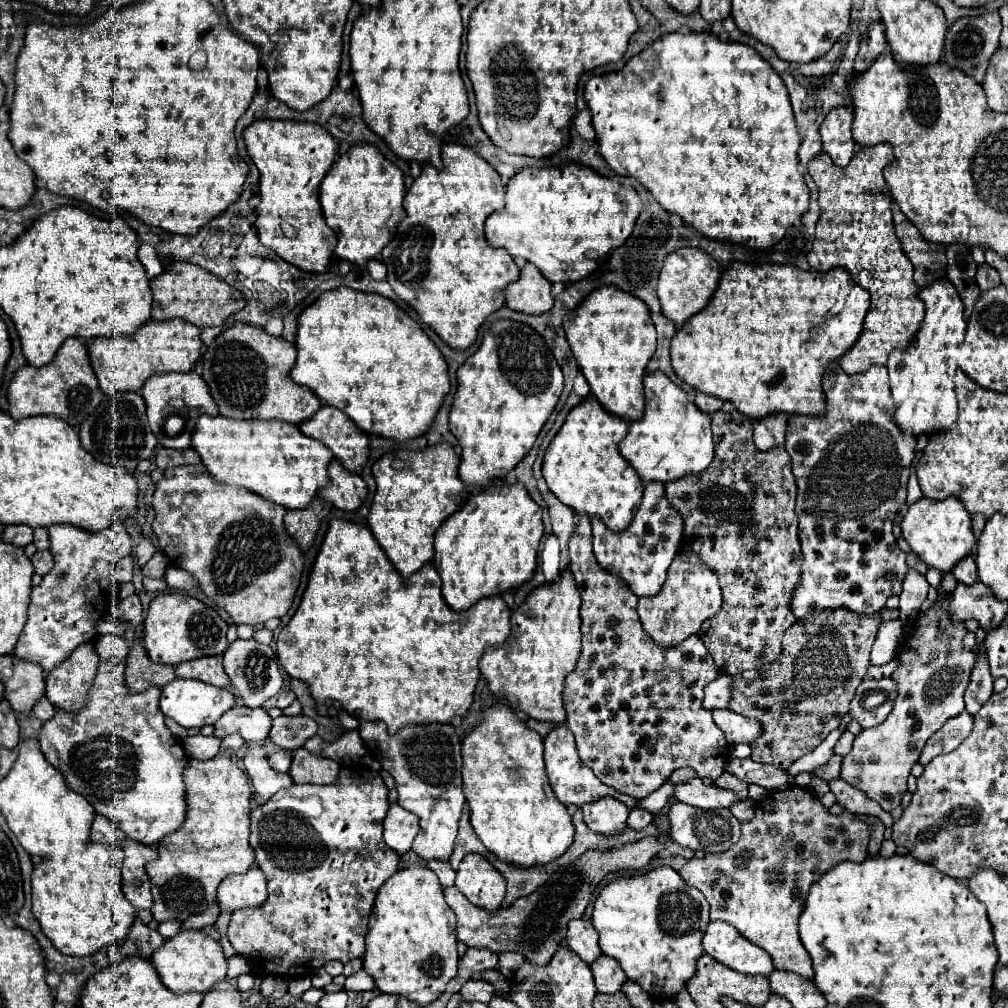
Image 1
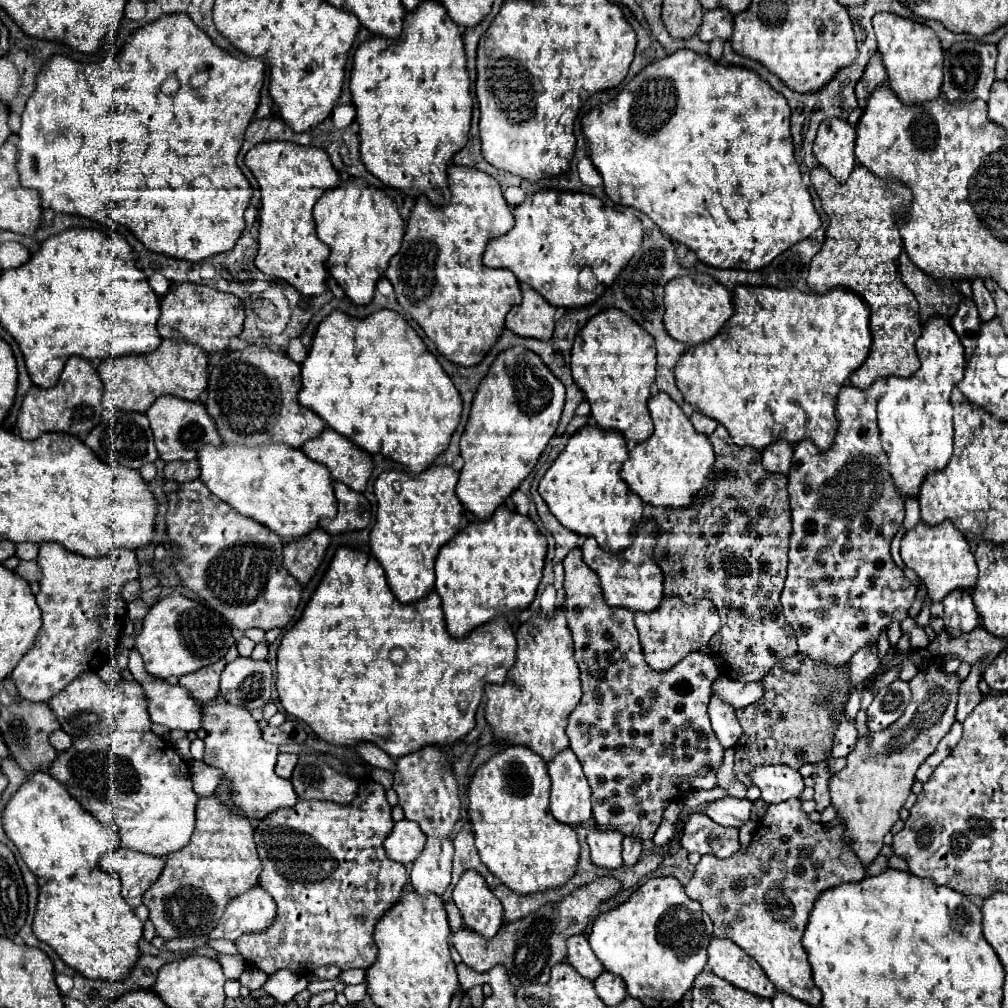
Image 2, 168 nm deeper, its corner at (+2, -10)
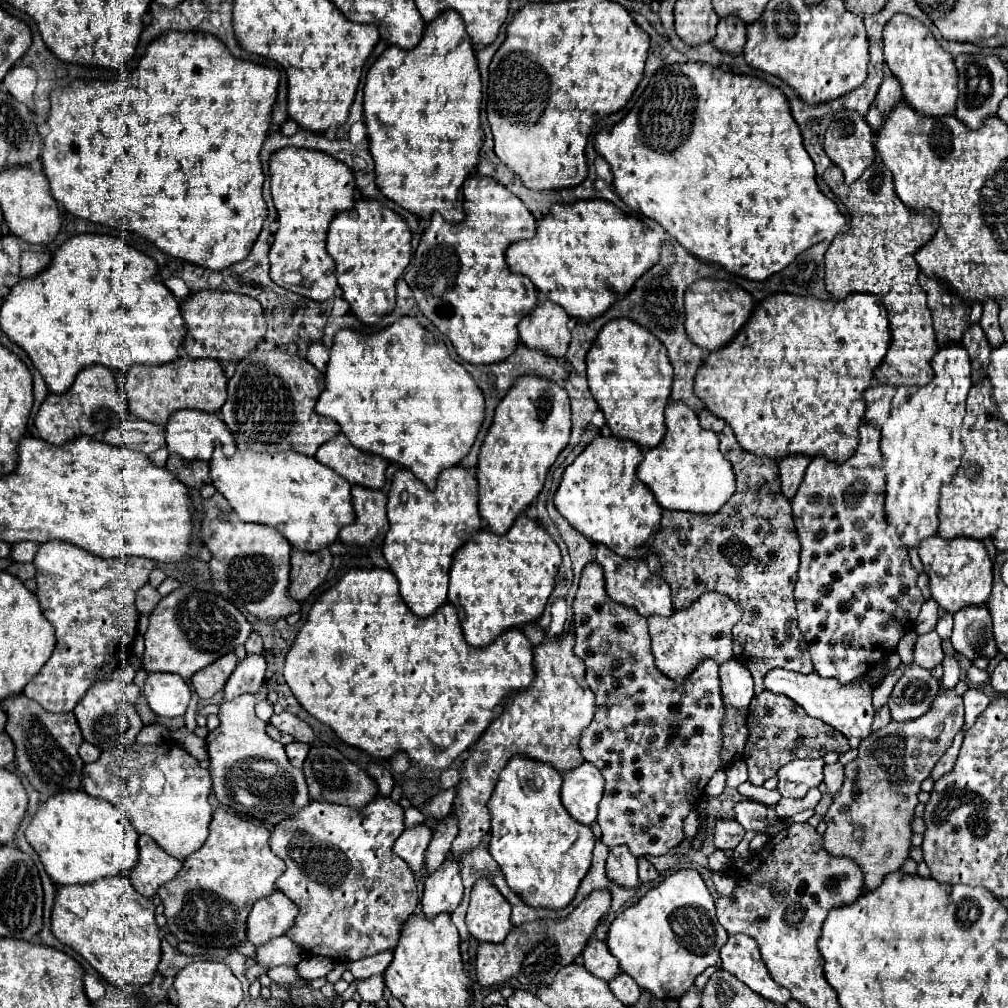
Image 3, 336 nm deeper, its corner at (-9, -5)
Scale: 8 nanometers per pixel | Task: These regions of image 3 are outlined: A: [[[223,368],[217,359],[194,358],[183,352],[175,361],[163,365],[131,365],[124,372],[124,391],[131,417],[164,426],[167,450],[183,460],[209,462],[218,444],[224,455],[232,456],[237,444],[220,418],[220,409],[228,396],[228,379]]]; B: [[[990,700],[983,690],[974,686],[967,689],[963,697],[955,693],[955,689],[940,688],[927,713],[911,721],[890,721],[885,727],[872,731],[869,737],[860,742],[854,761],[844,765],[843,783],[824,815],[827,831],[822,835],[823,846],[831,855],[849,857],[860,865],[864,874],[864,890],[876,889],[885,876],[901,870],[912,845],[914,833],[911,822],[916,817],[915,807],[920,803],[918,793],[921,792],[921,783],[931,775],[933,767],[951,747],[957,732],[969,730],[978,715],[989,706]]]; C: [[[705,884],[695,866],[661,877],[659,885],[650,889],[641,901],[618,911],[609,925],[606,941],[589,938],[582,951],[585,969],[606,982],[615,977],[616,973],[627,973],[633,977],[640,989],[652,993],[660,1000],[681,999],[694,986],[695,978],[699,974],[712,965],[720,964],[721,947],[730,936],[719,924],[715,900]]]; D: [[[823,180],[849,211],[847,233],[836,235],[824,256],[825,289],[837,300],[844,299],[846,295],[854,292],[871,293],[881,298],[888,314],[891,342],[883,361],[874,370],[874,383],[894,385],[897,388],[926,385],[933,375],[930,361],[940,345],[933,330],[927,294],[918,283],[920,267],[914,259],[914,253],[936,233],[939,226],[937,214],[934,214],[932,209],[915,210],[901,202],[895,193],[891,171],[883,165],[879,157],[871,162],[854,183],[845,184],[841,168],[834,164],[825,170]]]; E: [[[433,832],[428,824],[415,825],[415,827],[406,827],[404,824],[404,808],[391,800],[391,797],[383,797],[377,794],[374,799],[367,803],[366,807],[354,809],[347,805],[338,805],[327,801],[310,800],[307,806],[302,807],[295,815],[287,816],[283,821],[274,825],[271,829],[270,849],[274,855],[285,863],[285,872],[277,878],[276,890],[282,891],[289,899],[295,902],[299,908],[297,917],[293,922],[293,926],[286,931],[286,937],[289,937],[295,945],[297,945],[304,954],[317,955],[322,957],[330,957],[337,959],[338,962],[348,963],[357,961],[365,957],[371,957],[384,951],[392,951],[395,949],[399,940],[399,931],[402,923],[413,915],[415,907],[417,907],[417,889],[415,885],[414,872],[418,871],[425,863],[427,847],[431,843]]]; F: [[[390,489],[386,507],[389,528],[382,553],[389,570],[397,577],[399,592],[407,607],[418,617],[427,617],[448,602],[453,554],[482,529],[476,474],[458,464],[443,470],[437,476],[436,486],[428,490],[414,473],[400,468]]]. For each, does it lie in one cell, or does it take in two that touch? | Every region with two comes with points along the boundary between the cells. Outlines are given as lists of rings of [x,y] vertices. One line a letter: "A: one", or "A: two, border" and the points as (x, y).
A: two, border (219, 414), (197, 408), (179, 408), (168, 417), (163, 425)
B: two, border (962, 697), (963, 724), (961, 726), (963, 728)
C: two, border (606, 941), (606, 947), (616, 959), (620, 971)
D: one
E: two, border (406, 827), (394, 841), (392, 849), (410, 866), (413, 872)
F: one

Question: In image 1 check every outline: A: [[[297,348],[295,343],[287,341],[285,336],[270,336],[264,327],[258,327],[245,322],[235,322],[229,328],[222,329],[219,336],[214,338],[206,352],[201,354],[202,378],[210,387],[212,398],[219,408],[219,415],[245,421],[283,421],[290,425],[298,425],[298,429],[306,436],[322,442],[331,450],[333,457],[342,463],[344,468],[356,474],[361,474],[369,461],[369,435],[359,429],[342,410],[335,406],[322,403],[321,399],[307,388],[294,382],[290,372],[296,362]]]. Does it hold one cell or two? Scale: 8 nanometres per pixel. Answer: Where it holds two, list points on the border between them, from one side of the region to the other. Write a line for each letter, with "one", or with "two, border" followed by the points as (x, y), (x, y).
A: two, border (322, 403), (312, 417), (302, 421), (299, 425)

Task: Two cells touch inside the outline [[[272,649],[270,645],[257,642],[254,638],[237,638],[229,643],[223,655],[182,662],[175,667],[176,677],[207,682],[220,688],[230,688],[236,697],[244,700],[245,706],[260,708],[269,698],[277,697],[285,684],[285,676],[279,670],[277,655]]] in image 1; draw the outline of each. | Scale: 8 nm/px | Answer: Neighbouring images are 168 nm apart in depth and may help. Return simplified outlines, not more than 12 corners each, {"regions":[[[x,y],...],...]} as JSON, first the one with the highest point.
{"regions":[[[254,638],[223,652],[231,692],[262,707],[285,684],[277,655]],[[223,655],[196,658],[175,667],[177,678],[231,687]]]}

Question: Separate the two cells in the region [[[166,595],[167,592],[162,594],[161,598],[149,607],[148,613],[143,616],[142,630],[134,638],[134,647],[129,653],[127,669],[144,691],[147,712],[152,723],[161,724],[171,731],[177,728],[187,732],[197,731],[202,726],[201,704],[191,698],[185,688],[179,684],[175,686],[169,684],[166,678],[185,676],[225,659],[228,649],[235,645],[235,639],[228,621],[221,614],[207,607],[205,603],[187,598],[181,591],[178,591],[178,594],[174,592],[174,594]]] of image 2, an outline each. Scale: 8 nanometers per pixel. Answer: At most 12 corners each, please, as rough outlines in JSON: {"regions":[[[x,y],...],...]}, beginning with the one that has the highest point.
{"regions":[[[162,594],[133,649],[165,680],[225,659],[228,621]],[[138,651],[128,670],[154,724],[197,731],[201,704],[179,684],[146,671]]]}

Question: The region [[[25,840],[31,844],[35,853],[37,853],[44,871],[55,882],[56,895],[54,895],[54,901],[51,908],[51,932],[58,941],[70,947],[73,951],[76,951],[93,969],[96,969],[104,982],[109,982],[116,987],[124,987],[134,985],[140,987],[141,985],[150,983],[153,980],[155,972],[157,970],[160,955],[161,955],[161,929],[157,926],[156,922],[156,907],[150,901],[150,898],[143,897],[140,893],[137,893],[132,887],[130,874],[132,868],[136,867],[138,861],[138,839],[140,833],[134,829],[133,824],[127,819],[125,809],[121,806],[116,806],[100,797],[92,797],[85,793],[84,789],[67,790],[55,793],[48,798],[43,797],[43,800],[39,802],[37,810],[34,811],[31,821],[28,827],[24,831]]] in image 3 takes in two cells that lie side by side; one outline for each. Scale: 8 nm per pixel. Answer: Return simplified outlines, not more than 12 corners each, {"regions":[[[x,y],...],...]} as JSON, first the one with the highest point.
{"regions":[[[84,789],[24,837],[56,885],[128,875],[140,833]],[[128,875],[56,886],[51,932],[104,982],[150,983],[156,907]]]}

